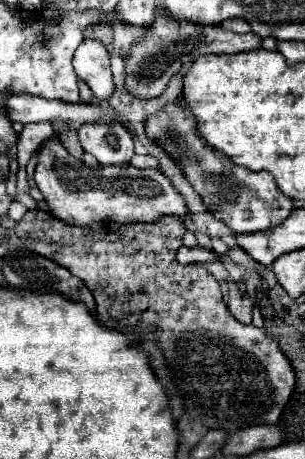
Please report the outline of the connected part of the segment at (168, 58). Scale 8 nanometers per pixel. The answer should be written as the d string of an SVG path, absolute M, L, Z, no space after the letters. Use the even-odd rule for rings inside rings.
M157 16L153 26L145 32L143 40L137 44L137 48L131 50L131 54L125 58L127 64L127 80L125 86L135 96L153 98L159 96L169 78L177 74L183 64L189 66L197 56L203 54L239 54L249 50L259 50L261 38L253 32L249 34L233 34L223 30L221 26L199 26L193 22L177 22L171 16Z

